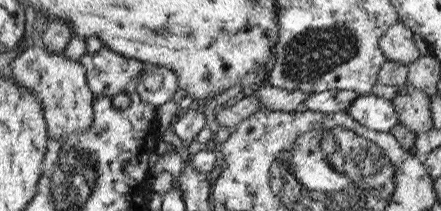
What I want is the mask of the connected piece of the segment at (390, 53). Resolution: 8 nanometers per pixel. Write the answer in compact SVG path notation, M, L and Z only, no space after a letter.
M400 21L385 29L378 41L384 59L404 66L419 59L420 54L411 41L411 35L412 31Z

